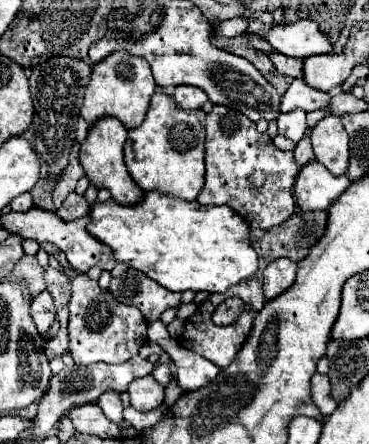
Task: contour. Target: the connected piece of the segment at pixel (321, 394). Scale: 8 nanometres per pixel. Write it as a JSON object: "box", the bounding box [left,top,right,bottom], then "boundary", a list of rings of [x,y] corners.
{"box":[312,373,336,417],"boundary":[[[314,373],[314,377],[312,377],[312,401],[324,417],[328,417],[336,409],[336,403],[330,397],[330,379],[326,375]]]}

